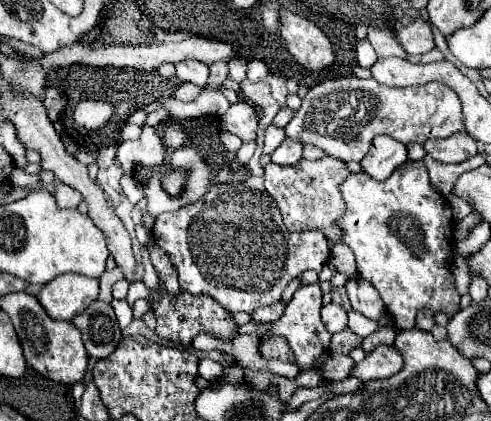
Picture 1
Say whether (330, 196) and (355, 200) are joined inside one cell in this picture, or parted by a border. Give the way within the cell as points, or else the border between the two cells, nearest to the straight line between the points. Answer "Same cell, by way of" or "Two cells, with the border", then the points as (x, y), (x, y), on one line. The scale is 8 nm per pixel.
Two cells, with the border (339, 244), (342, 232), (340, 228), (337, 228), (336, 219), (341, 217), (341, 214), (345, 211), (345, 203), (340, 193), (340, 185), (351, 173)

